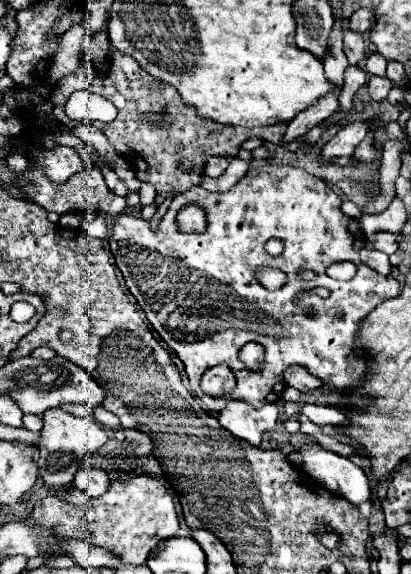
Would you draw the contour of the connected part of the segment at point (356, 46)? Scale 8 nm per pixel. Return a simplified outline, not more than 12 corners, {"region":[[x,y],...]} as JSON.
{"region":[[341,19],[343,49],[349,63],[357,65],[367,55],[365,35],[351,31]]}

